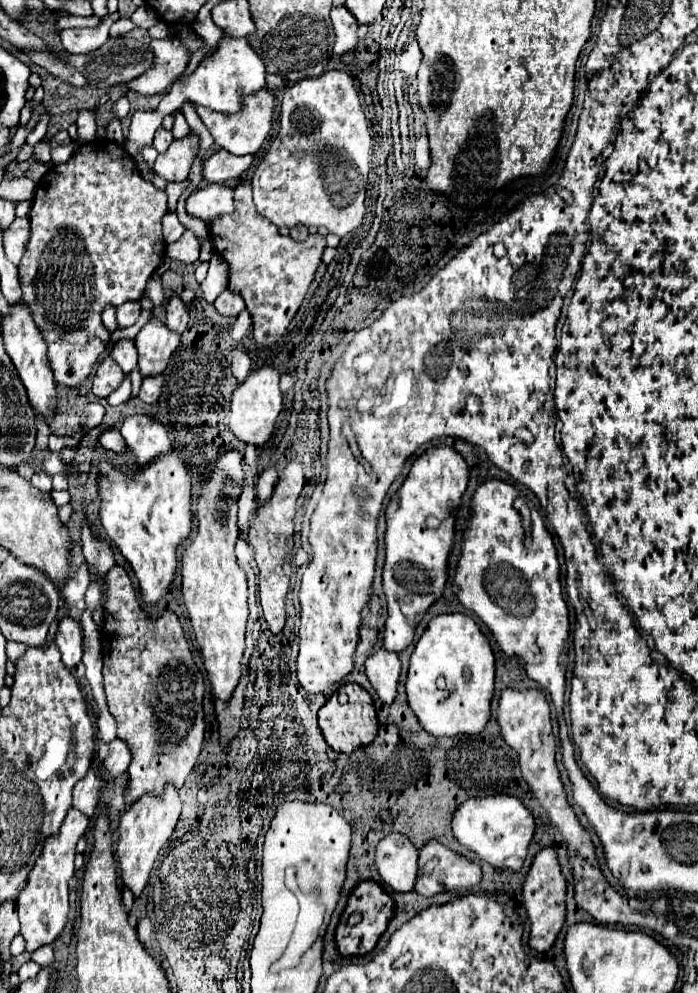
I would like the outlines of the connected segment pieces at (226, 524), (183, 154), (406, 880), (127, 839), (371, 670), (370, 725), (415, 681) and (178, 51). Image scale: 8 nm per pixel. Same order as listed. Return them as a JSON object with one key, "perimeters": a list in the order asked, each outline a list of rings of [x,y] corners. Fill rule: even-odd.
{"perimeters":[[[[226,452],[218,460],[212,478],[202,484],[202,496],[198,498],[198,534],[182,556],[182,598],[188,608],[196,642],[200,646],[202,664],[210,678],[210,686],[212,686],[210,696],[214,702],[222,702],[222,704],[226,704],[232,698],[232,692],[242,676],[242,656],[246,650],[244,634],[246,634],[246,620],[248,620],[248,602],[246,602],[248,586],[246,586],[246,574],[236,564],[236,556],[234,556],[234,546],[238,540],[236,512],[238,512],[238,496],[242,494],[242,486],[244,486],[242,458],[238,452]]],[[[192,132],[184,140],[174,140],[166,154],[156,158],[154,172],[162,176],[166,182],[182,182],[188,178],[190,166],[198,152],[198,136]]],[[[390,834],[376,848],[376,868],[394,892],[412,892],[418,876],[418,848],[404,834]]],[[[168,786],[164,796],[142,796],[136,804],[132,804],[118,820],[118,842],[116,842],[116,860],[120,866],[120,880],[122,886],[128,888],[134,898],[140,898],[150,870],[158,858],[160,848],[172,836],[176,822],[180,818],[180,798],[174,786]]],[[[378,650],[366,660],[366,676],[372,682],[382,702],[392,704],[396,698],[396,686],[400,678],[400,660],[396,652]]],[[[346,684],[340,686],[338,692],[320,708],[318,712],[318,722],[322,728],[322,734],[326,738],[326,742],[330,744],[330,748],[334,752],[342,752],[342,754],[352,754],[354,750],[358,750],[360,746],[368,746],[372,744],[372,740],[378,734],[378,716],[376,716],[376,708],[374,708],[374,700],[372,696],[358,684]],[[338,694],[346,696],[346,702],[338,700]]],[[[466,614],[436,616],[418,640],[406,682],[408,704],[432,736],[480,734],[490,720],[496,662],[490,642]]],[[[168,36],[162,40],[152,40],[150,50],[154,54],[154,68],[144,72],[134,82],[124,84],[128,90],[136,90],[138,94],[152,96],[162,94],[176,82],[188,62],[190,62],[190,50],[184,48],[184,44],[176,36]]]]}

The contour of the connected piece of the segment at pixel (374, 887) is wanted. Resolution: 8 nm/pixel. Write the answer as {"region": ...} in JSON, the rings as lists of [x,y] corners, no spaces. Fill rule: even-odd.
{"region":[[[366,880],[362,884],[358,884],[354,888],[354,892],[350,894],[348,906],[346,906],[344,914],[342,914],[342,922],[340,922],[338,930],[336,930],[336,944],[338,944],[340,954],[344,954],[344,956],[364,956],[364,954],[368,954],[376,946],[378,938],[386,932],[392,916],[394,916],[394,900],[392,900],[390,894],[386,894],[380,888],[380,884],[376,884],[372,880]],[[354,912],[360,912],[362,920],[356,926],[348,926],[348,918]]]}

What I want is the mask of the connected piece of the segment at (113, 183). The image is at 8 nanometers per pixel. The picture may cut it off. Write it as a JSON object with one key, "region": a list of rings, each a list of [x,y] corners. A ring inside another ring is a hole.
{"region":[[[94,140],[88,144],[82,144],[68,162],[58,164],[54,168],[50,168],[42,180],[36,186],[36,194],[34,194],[34,202],[32,202],[32,210],[30,210],[30,240],[28,240],[28,248],[26,254],[22,256],[22,262],[18,266],[20,270],[20,286],[22,286],[22,302],[28,304],[28,308],[32,310],[34,322],[40,328],[44,342],[48,346],[48,360],[50,360],[50,368],[54,374],[54,380],[58,384],[64,386],[80,386],[92,372],[94,364],[100,360],[102,352],[106,350],[108,342],[110,342],[110,332],[104,328],[102,324],[102,310],[112,304],[112,306],[120,306],[124,302],[138,302],[144,296],[144,288],[148,278],[156,272],[156,268],[162,264],[164,260],[164,252],[166,252],[166,242],[162,238],[162,216],[166,214],[166,192],[156,190],[148,180],[144,180],[136,168],[136,162],[132,160],[132,156],[116,142],[108,142],[108,140]]]}

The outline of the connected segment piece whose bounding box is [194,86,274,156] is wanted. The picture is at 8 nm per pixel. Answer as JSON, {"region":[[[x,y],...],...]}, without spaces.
{"region":[[[268,86],[260,88],[258,92],[254,92],[254,96],[246,96],[246,100],[242,100],[242,108],[236,114],[226,114],[226,112],[214,112],[210,108],[202,108],[202,106],[194,106],[196,114],[200,116],[200,120],[204,122],[204,126],[210,130],[210,134],[214,136],[214,142],[232,152],[234,156],[244,156],[244,154],[256,154],[260,150],[260,146],[264,144],[270,126],[272,126],[272,110],[274,110],[274,96],[268,90]]]}

